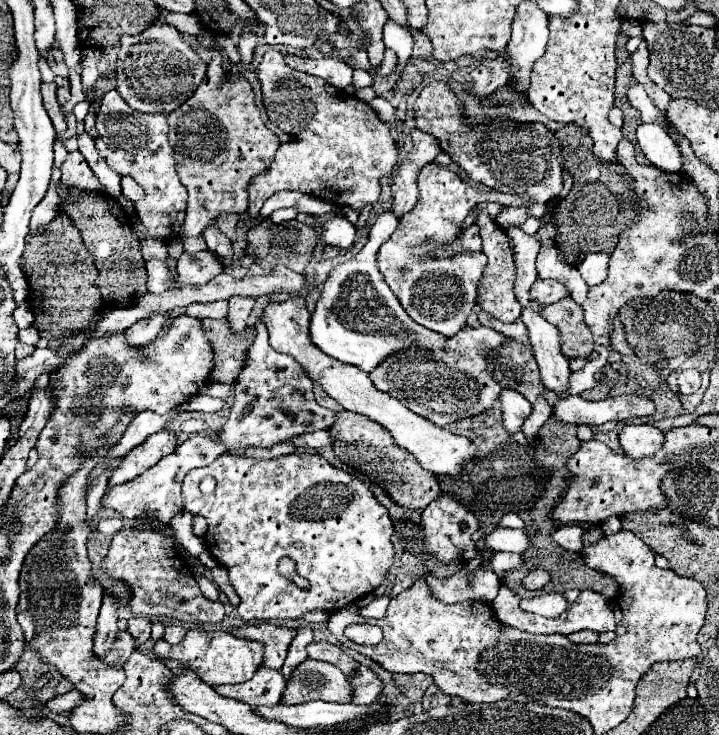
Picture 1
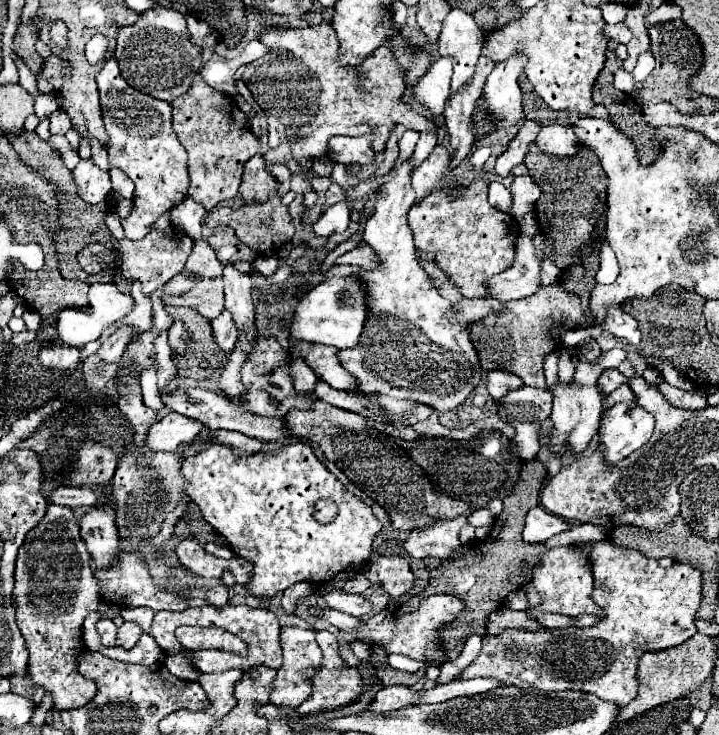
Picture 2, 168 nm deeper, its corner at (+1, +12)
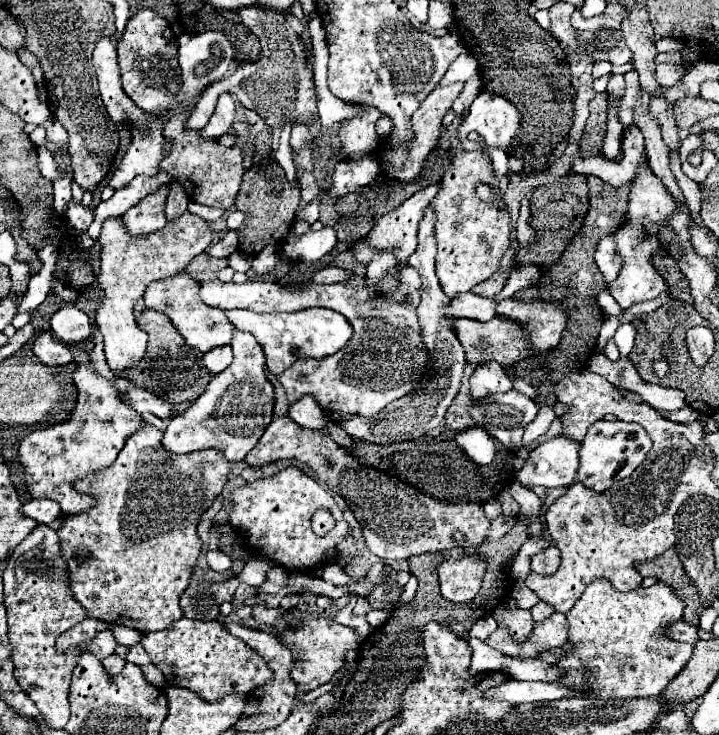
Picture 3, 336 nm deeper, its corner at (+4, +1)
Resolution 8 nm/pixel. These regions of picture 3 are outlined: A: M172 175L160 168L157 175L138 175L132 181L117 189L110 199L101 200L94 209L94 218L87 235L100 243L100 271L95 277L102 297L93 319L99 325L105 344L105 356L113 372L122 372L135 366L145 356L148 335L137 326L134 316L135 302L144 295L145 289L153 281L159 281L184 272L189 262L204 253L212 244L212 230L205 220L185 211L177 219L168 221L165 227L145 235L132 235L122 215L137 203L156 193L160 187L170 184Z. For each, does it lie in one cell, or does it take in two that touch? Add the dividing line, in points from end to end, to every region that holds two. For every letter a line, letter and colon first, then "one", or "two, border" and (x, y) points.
A: two, border (121, 216), (110, 216), (101, 225), (98, 239)

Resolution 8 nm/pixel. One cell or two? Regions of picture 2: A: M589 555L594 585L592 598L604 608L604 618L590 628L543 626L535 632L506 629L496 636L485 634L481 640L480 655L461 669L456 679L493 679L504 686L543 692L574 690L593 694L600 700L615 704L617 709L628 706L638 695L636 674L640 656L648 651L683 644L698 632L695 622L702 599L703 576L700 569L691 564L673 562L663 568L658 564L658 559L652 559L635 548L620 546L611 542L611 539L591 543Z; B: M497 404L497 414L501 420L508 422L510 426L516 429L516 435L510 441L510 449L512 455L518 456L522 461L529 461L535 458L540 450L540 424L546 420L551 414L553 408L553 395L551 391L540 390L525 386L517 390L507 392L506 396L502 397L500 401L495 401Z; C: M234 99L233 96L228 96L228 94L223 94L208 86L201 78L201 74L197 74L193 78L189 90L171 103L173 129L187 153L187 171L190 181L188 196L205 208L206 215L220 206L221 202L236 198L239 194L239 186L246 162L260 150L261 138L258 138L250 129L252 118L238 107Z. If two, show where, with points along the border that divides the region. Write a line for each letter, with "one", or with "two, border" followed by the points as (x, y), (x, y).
A: one
B: one
C: one

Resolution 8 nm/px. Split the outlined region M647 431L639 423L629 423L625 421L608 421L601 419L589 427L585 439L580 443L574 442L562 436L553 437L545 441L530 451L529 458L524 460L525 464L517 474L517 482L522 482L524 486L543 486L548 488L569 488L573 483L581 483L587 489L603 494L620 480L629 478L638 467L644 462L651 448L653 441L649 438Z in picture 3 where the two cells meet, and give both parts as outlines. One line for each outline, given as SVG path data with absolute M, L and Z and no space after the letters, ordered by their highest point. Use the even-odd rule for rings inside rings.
M601 419L589 427L578 448L576 482L587 489L603 494L620 480L629 478L644 462L653 441L639 423Z
M562 436L553 437L530 451L517 474L524 486L569 488L576 482L579 442Z

